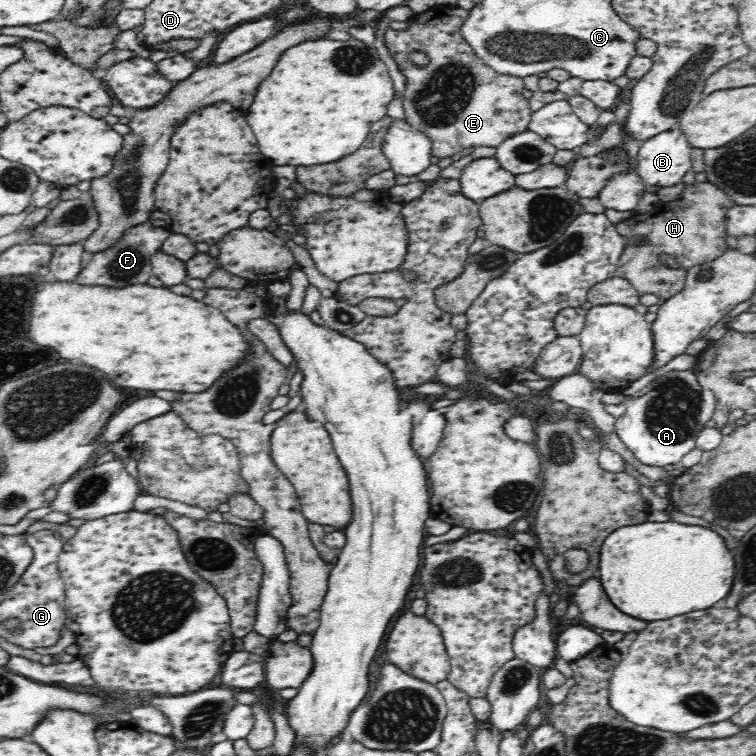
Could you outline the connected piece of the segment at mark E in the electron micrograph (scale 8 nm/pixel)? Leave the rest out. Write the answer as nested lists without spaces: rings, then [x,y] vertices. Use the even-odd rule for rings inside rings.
[[[442,4],[431,6],[428,10],[417,13],[408,24],[408,28],[402,31],[393,30],[392,28],[386,28],[384,30],[384,46],[388,49],[388,56],[394,60],[396,68],[404,75],[405,84],[402,92],[403,108],[405,112],[405,120],[408,124],[411,124],[414,128],[417,128],[420,132],[423,132],[432,141],[431,154],[436,158],[446,158],[453,154],[460,153],[466,148],[478,148],[478,146],[486,146],[489,150],[493,151],[503,140],[506,140],[509,136],[515,135],[519,132],[524,132],[529,129],[529,122],[531,121],[531,114],[533,113],[530,109],[529,98],[524,97],[524,80],[522,77],[500,75],[498,71],[488,66],[474,51],[472,45],[464,39],[463,32],[461,29],[464,24],[469,20],[470,11],[462,9],[459,6],[448,4]],[[412,52],[421,52],[427,58],[427,61],[423,65],[418,63],[412,63],[410,61],[410,54]]]

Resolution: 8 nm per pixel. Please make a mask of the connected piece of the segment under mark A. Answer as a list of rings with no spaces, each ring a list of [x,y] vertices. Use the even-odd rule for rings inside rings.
[[[668,370],[660,373],[658,378],[648,382],[642,396],[629,396],[624,402],[626,412],[624,416],[615,418],[616,437],[632,451],[636,459],[642,464],[664,467],[668,464],[680,464],[683,456],[696,449],[696,438],[706,424],[716,414],[716,396],[712,391],[705,389],[699,382],[694,370]]]

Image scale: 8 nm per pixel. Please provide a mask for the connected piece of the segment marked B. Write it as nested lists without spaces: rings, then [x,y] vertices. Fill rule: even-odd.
[[[670,129],[645,140],[637,152],[636,174],[646,185],[674,186],[692,170],[692,145],[682,129]]]

